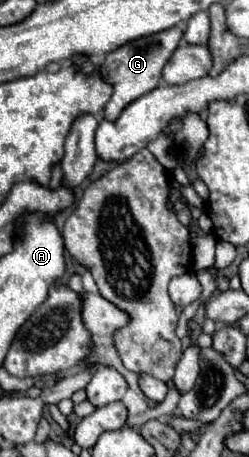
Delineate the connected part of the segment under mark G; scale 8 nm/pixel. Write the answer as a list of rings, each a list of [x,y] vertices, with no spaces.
[[[171,27],[165,31],[159,31],[155,35],[131,41],[119,49],[115,49],[113,53],[109,53],[101,65],[101,75],[113,85],[113,95],[109,99],[109,103],[105,105],[105,119],[115,121],[121,111],[135,99],[139,99],[141,95],[153,91],[159,81],[161,81],[161,69],[165,67],[165,63],[171,59],[173,51],[177,49],[177,45],[181,43],[183,31],[179,27]]]

